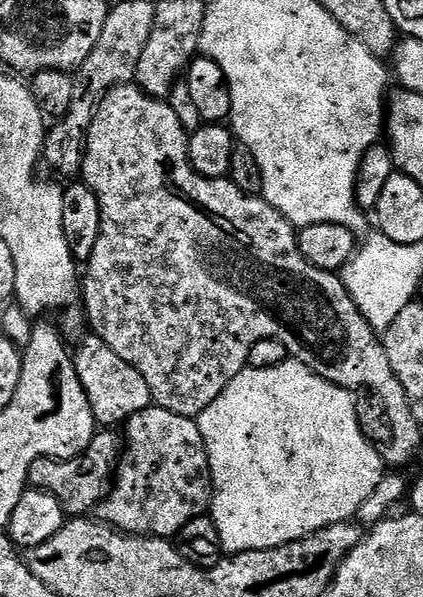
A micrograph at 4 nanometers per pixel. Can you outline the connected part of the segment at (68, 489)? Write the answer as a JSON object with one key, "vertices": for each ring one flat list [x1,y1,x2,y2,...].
{"vertices":[[98,431,93,434,91,443,77,457,69,457,66,461,58,461,56,457,44,457,43,459,35,459,35,463,31,463,31,471,29,472,29,485,34,489,42,489,51,495,55,495,55,499,59,499,59,503,65,508,66,514,73,519,81,519,86,515,92,514,97,506,101,504,101,500,109,494,113,484,113,475,117,468,118,460,123,452,123,441,120,436,117,437,113,431]]}

